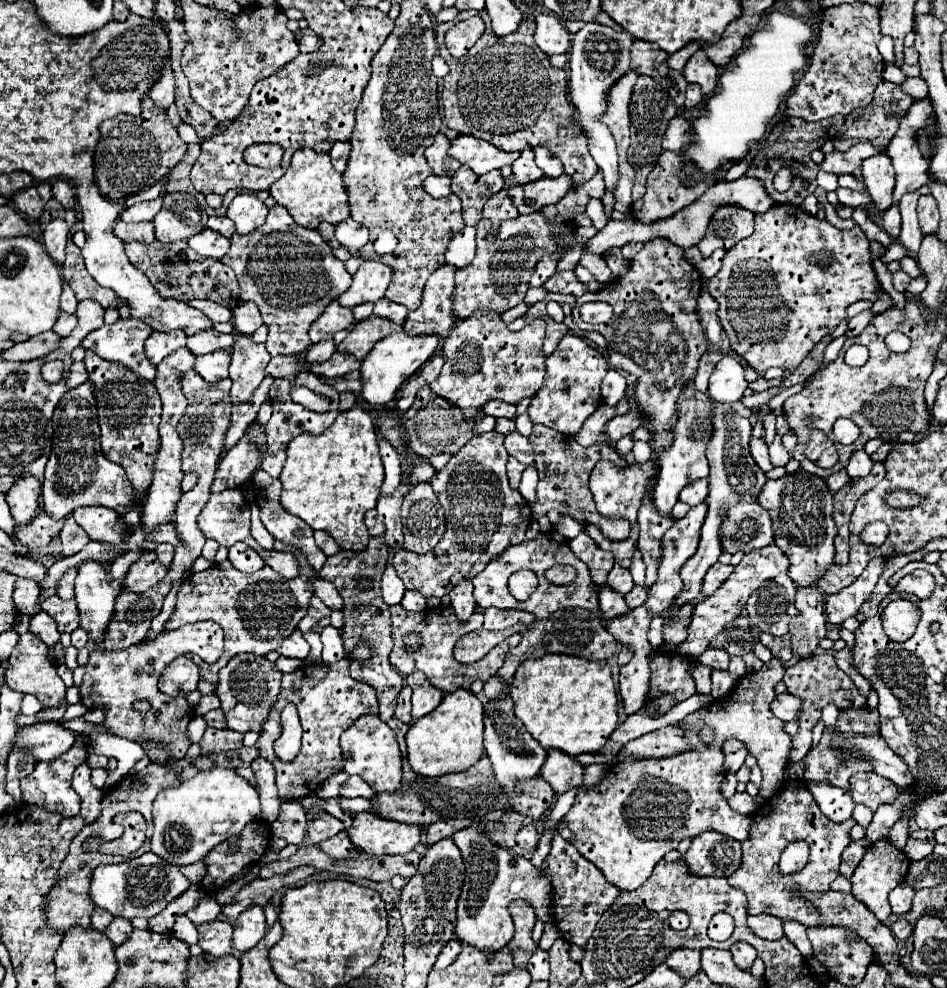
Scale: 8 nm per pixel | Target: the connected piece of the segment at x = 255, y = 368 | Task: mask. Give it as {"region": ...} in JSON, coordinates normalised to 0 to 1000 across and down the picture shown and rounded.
{"region":[[[248,340],[242,370],[242,383],[246,385],[244,403],[248,409],[261,407],[265,403],[269,393],[280,383],[280,372],[284,364],[286,360],[280,354],[280,348],[271,348],[263,340]]]}

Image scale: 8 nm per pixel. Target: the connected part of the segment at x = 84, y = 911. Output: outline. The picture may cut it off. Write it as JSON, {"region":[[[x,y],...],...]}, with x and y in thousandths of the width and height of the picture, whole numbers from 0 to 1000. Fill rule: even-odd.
{"region":[[[62,893],[48,911],[50,933],[62,943],[71,943],[75,937],[94,939],[98,919],[94,893]]]}

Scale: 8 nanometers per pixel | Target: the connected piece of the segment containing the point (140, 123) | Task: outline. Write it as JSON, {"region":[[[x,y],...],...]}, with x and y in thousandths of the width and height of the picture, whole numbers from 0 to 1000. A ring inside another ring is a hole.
{"region":[[[155,95],[149,97],[147,117],[126,115],[111,121],[105,130],[107,138],[100,148],[98,170],[105,194],[115,202],[130,202],[162,188],[187,168],[197,152],[197,146],[189,140],[187,132],[178,123],[176,111],[166,109]]]}

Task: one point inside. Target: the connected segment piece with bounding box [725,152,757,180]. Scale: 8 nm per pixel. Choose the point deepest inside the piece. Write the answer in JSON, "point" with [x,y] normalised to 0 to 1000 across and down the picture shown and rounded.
{"point":[781,170]}

